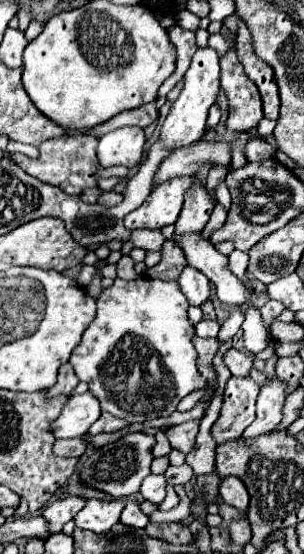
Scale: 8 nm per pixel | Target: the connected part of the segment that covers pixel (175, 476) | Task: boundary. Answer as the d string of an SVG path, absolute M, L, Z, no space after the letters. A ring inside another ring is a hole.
M184 463L184 465L180 465L180 467L168 467L166 469L166 473L164 473L164 477L166 477L166 483L168 485L184 485L184 483L188 483L192 477L194 477L194 473L192 473L192 469Z

